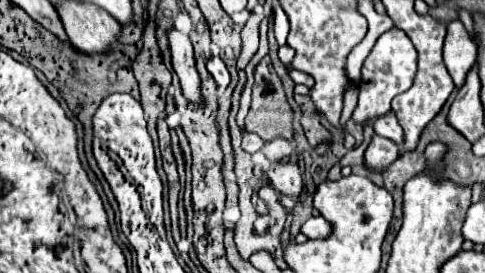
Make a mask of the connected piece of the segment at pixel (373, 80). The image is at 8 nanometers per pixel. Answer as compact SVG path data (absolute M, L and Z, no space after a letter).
M397 27L383 33L377 39L375 47L371 49L371 53L367 55L367 59L361 67L361 81L357 85L359 87L359 101L357 101L357 107L355 107L351 119L357 125L365 127L367 121L389 113L391 99L411 87L415 71L417 71L417 53L413 49L413 43L409 41L409 37L405 37L405 33L401 33L401 29L397 29Z

